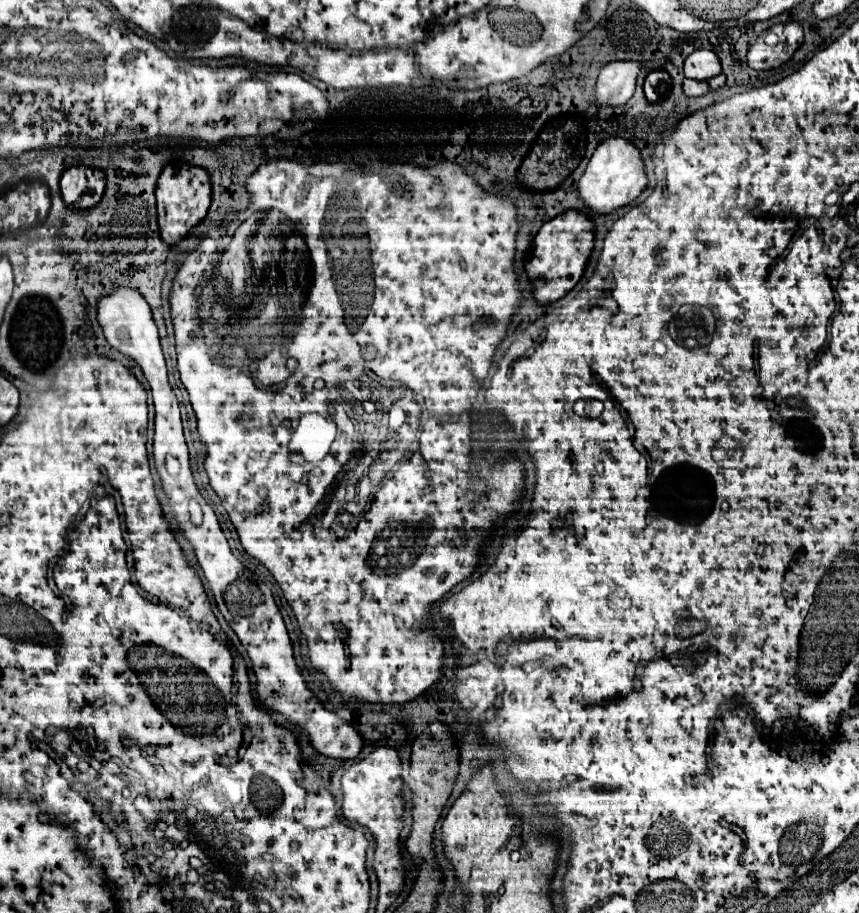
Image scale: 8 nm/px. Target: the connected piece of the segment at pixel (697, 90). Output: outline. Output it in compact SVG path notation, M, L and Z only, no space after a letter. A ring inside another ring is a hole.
M684 80L684 94L686 96L702 96L710 92L708 82L698 82L698 80Z

